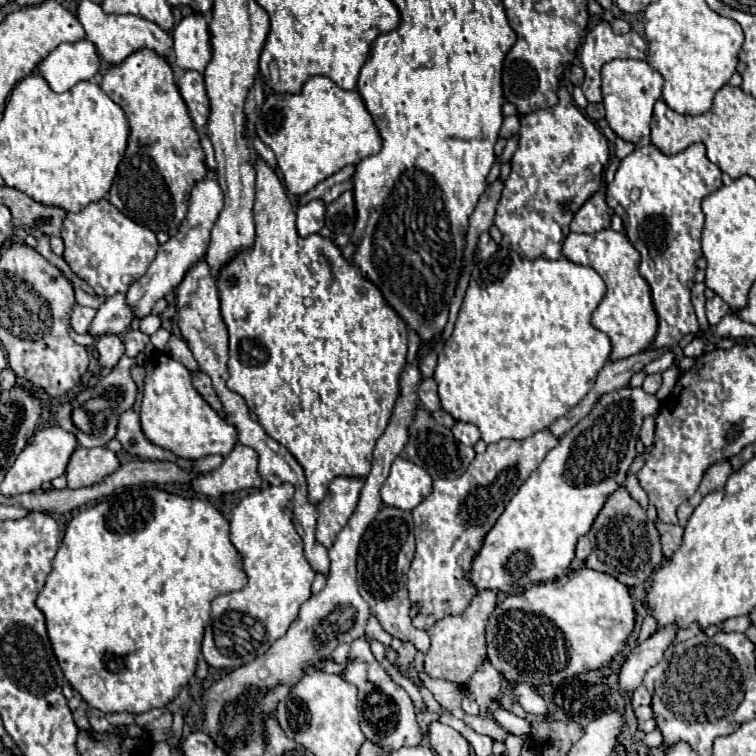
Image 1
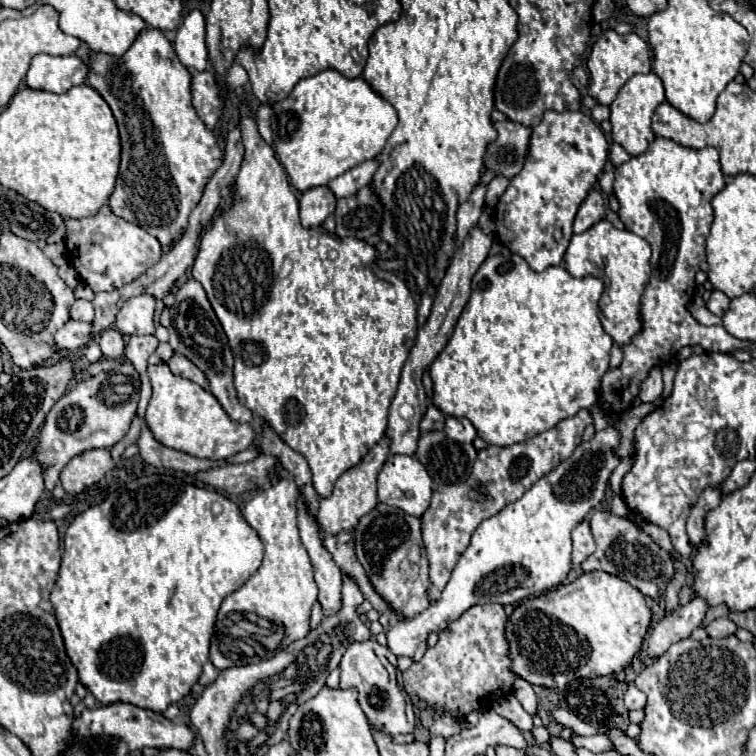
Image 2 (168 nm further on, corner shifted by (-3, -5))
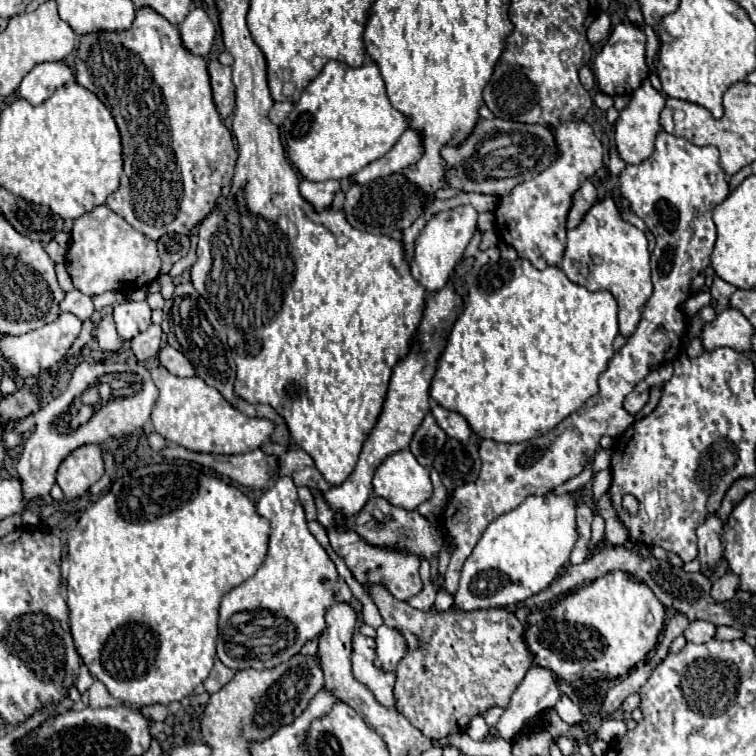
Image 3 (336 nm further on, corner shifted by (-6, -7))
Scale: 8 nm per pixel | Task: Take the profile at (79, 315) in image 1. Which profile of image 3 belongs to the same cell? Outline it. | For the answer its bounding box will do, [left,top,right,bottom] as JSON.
[60,290,94,320]

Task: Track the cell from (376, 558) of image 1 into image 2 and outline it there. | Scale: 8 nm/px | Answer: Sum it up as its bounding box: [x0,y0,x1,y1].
[355,504,429,616]

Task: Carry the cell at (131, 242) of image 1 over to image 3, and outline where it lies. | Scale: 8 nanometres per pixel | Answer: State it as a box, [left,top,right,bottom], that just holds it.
[66,206,160,296]

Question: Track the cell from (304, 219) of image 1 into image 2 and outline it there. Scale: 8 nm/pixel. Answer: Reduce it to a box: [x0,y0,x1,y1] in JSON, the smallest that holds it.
[299,186,337,228]

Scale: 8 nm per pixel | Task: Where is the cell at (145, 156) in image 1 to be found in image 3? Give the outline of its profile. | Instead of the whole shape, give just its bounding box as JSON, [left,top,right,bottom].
[74,8,238,240]

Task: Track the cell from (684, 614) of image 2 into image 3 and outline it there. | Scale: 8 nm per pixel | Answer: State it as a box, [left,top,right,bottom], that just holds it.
[710,574,736,602]

